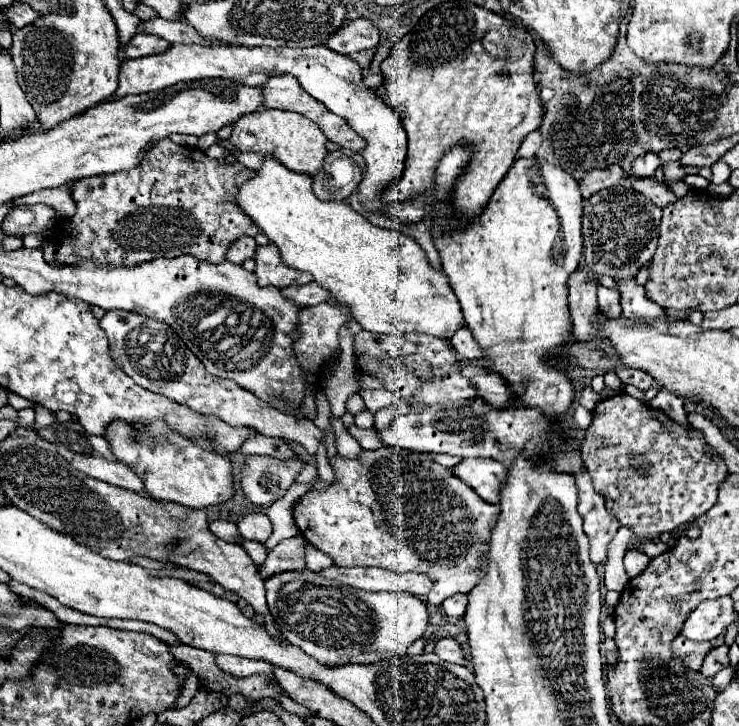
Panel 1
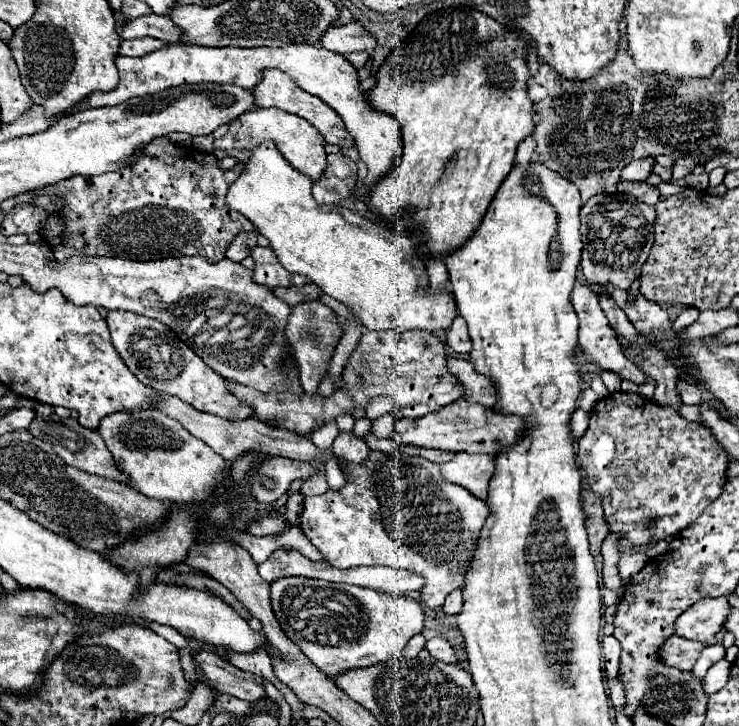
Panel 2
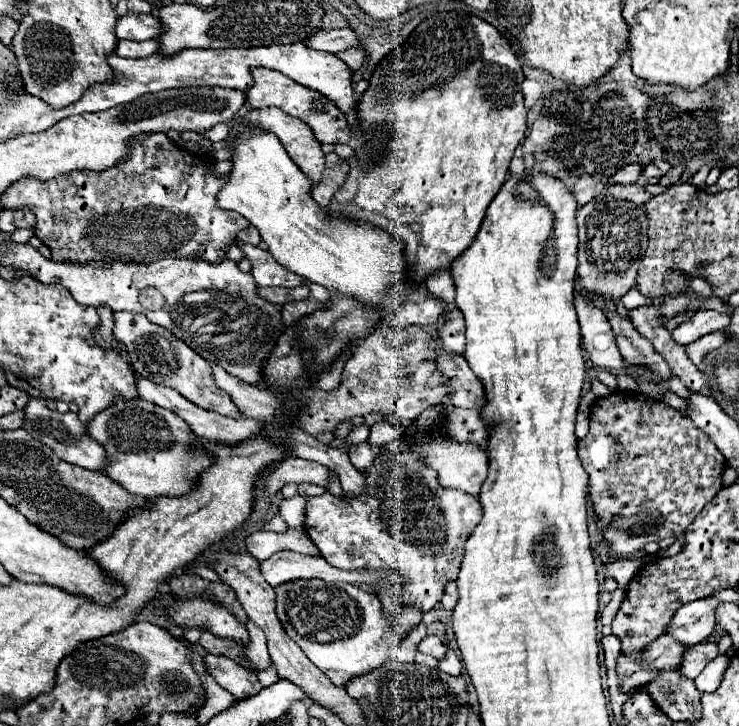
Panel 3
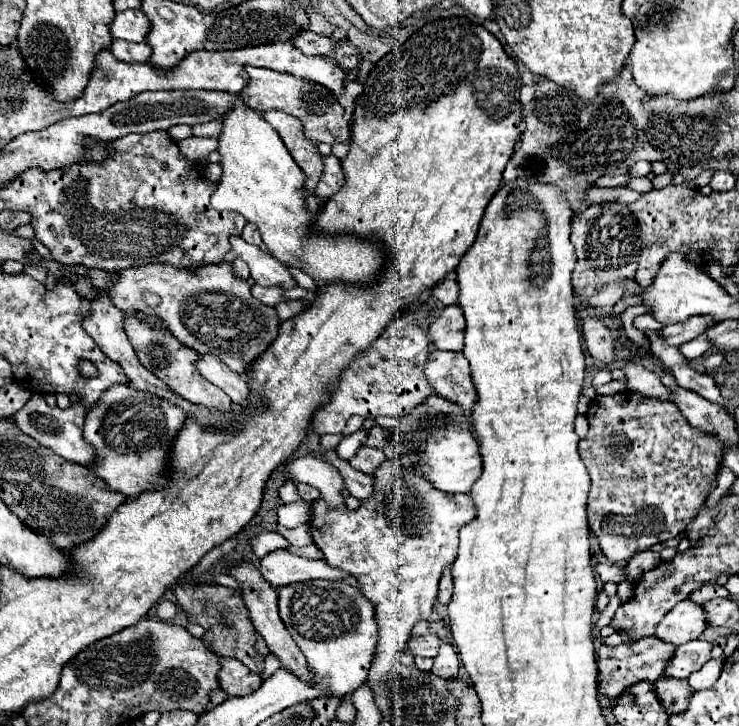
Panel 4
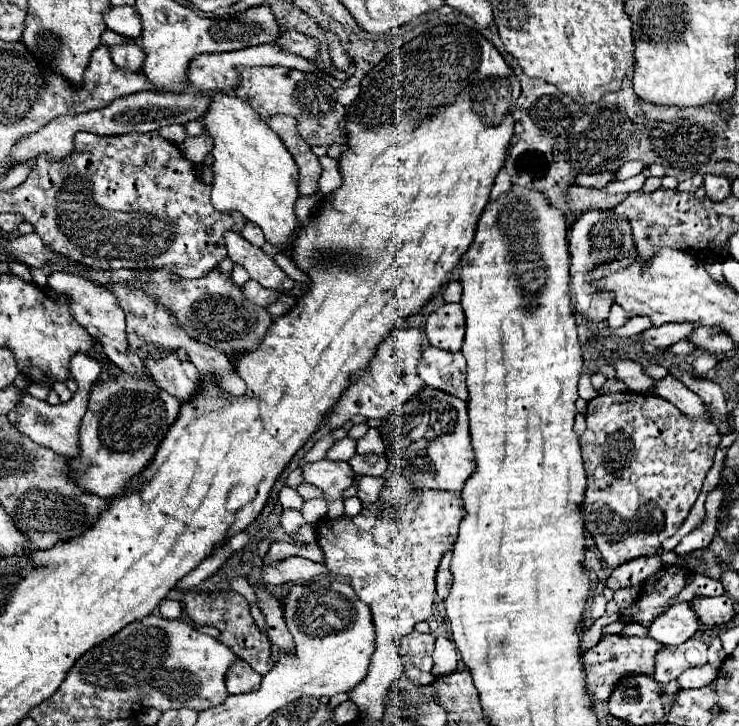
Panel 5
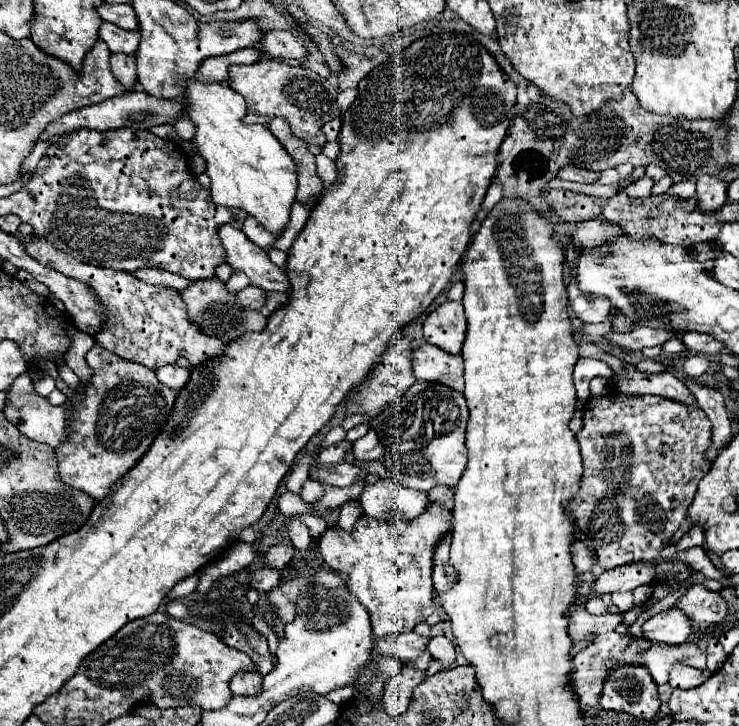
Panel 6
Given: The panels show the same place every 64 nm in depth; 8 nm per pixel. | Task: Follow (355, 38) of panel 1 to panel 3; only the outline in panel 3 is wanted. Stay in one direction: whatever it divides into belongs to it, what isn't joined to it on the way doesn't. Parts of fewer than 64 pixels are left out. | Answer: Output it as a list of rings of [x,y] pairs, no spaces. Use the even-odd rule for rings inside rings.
[[[352,28],[320,30],[316,32],[316,36],[310,36],[308,40],[304,40],[304,44],[308,44],[308,48],[312,50],[324,50],[324,52],[336,54],[350,46],[358,46],[358,36],[354,34]]]

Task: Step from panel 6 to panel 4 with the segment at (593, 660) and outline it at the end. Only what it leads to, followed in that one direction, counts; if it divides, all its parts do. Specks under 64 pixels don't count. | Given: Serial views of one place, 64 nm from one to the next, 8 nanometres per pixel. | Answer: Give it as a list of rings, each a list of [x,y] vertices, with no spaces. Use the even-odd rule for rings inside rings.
[[[648,636],[644,640],[636,640],[632,644],[618,644],[618,646],[606,646],[602,644],[598,650],[598,690],[606,698],[616,698],[620,696],[622,690],[626,690],[630,684],[638,680],[648,680],[656,682],[660,674],[664,672],[666,660],[672,656],[676,646],[666,644],[654,636]]]

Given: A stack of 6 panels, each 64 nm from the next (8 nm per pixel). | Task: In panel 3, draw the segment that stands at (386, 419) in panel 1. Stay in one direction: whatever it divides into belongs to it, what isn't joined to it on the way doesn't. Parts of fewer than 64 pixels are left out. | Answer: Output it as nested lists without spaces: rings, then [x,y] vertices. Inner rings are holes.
[[[376,422],[372,428],[370,428],[370,438],[368,442],[378,446],[378,448],[384,448],[386,444],[390,444],[392,440],[398,438],[398,432],[394,430],[394,426],[390,426],[388,422]]]

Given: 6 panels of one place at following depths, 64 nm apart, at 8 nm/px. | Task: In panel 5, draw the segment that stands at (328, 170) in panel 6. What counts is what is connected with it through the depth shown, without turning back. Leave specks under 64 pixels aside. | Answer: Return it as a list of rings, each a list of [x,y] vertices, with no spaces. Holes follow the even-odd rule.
[[[322,156],[320,166],[322,166],[322,176],[320,176],[320,182],[318,182],[320,192],[330,194],[342,184],[342,178],[340,178],[340,172],[338,172],[338,162],[328,158],[328,156]]]

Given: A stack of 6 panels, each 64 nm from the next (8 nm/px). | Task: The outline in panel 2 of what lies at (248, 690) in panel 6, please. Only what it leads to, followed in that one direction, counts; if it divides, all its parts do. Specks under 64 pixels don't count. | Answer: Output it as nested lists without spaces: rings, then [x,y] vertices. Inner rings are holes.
[[[198,650],[194,654],[196,662],[204,670],[208,682],[218,688],[220,692],[226,692],[230,696],[236,696],[246,702],[260,700],[266,692],[262,686],[262,676],[256,676],[252,672],[244,672],[236,666],[232,666],[226,658],[208,652],[208,650]]]

